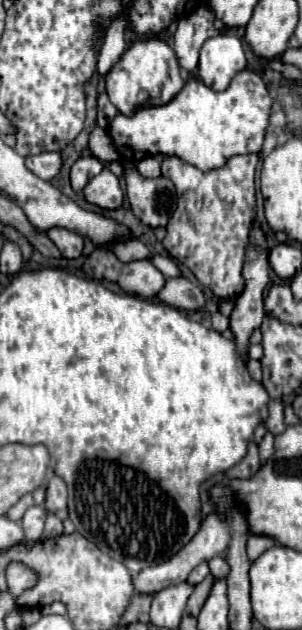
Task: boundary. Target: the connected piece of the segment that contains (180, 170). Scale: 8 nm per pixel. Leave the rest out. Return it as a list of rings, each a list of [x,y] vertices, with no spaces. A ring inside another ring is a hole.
[[[234,155],[226,161],[226,165],[212,169],[212,171],[200,171],[198,167],[178,159],[178,157],[166,157],[162,161],[162,175],[172,179],[176,193],[178,193],[178,207],[172,213],[164,237],[164,247],[176,261],[184,263],[196,279],[214,291],[216,297],[232,301],[240,295],[240,289],[244,289],[244,279],[240,273],[240,265],[244,263],[244,245],[248,241],[248,229],[252,227],[252,213],[256,213],[256,189],[254,189],[254,173],[256,173],[258,155]]]

